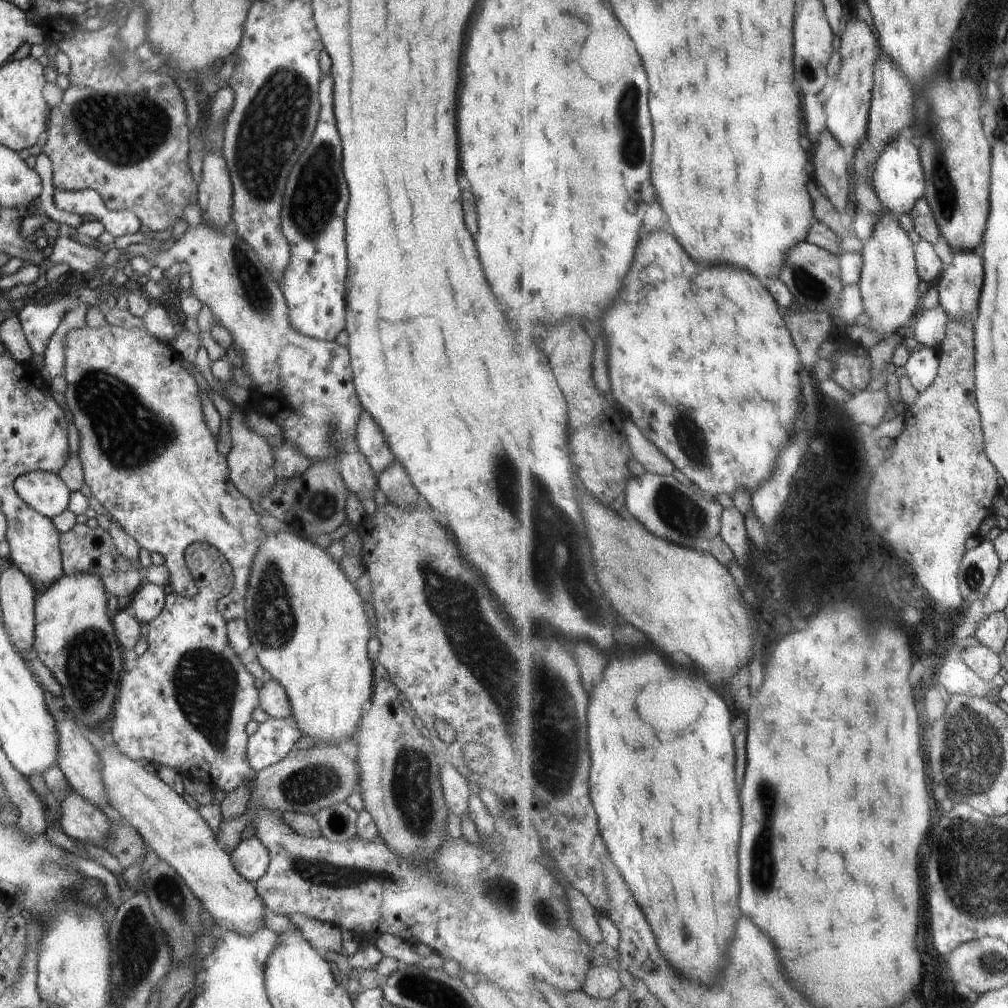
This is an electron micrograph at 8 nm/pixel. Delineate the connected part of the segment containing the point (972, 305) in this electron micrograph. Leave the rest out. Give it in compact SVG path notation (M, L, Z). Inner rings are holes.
M982 251L957 252L953 260L952 266L949 266L948 270L942 274L937 283L937 288L940 294L941 305L946 310L950 320L962 322L962 320L970 318L978 310L982 288L984 288L986 266L984 266Z

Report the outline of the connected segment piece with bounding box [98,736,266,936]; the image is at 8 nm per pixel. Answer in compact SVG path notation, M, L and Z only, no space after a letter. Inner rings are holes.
M107 737L109 745L98 753L100 764L102 764L102 784L108 794L110 806L124 817L144 838L144 842L150 845L157 856L165 860L182 877L186 886L198 897L204 910L212 916L214 924L225 931L230 930L234 934L252 936L258 928L264 928L264 902L258 896L254 883L248 882L243 876L236 872L229 855L220 846L210 826L196 809L192 809L182 795L177 794L168 784L164 783L155 773L146 772L141 764L130 760L112 740Z

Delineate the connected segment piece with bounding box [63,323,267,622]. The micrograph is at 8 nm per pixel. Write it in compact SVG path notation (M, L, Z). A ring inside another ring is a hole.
M110 323L106 324L103 328L91 328L86 325L82 326L79 330L75 329L68 332L64 337L63 350L65 352L63 375L67 382L67 390L64 396L71 412L71 420L78 430L80 438L79 459L80 464L82 464L82 472L84 473L84 482L90 487L94 498L108 510L110 518L116 520L136 540L139 547L148 550L150 553L158 552L158 554L162 554L164 557L163 565L169 573L168 584L180 596L193 597L198 594L194 577L190 574L186 563L186 552L190 544L206 542L206 544L218 548L222 554L226 554L226 560L234 568L234 590L230 592L230 596L218 599L217 609L222 613L226 622L232 622L232 620L238 620L238 618L244 619L246 616L244 601L246 592L248 592L250 568L252 568L247 562L256 558L256 552L258 552L260 544L266 540L267 532L262 528L262 524L260 524L258 513L254 512L248 499L244 498L234 488L234 484L232 484L230 476L228 476L230 470L228 470L228 464L226 464L226 457L218 452L217 441L212 437L212 433L206 425L204 412L202 412L202 404L198 396L198 386L192 375L182 366L183 359L181 356L173 349L173 346L164 344L162 340L158 340L150 332L147 332L145 328L140 328L140 330L138 328L128 328L127 326L122 328L122 326L112 326Z

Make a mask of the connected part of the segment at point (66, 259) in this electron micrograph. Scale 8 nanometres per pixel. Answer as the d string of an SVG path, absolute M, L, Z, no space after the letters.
M57 236L53 241L48 242L51 244L53 251L49 258L53 261L52 265L66 264L69 266L70 271L76 271L86 274L94 274L100 276L98 268L102 268L102 258L106 256L106 253L95 248L91 244L84 244L82 240L76 240L72 236Z

